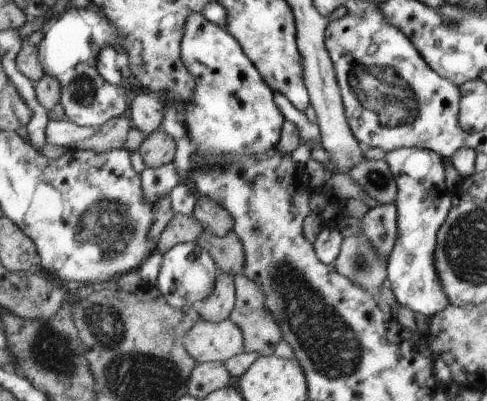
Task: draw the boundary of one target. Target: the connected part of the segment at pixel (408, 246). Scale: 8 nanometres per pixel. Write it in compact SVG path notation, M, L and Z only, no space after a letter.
M415 147L389 151L385 153L383 160L394 176L398 194L394 198L397 237L386 260L385 282L389 284L399 306L429 319L449 304L445 293L441 291L441 283L434 266L435 233L445 221L449 202L439 203L441 197L427 197L429 193L445 193L443 163L437 153Z

